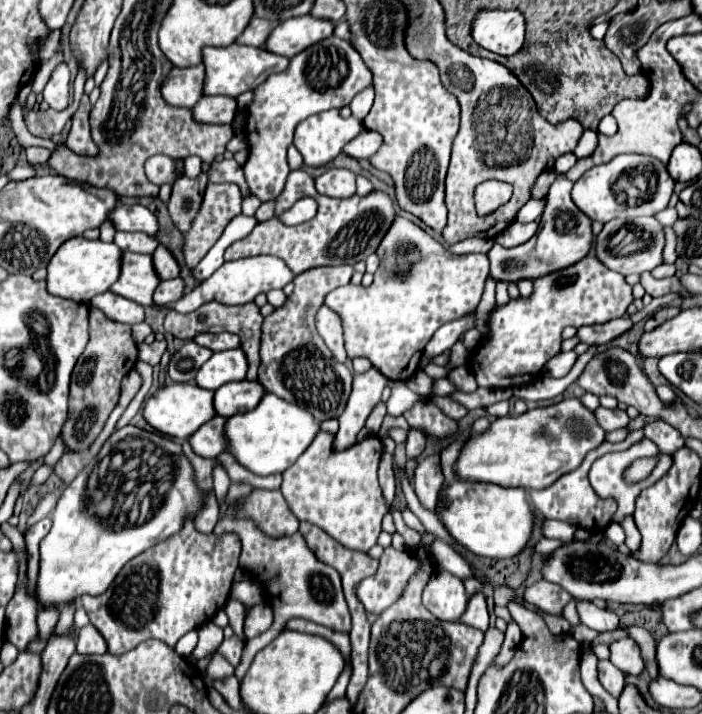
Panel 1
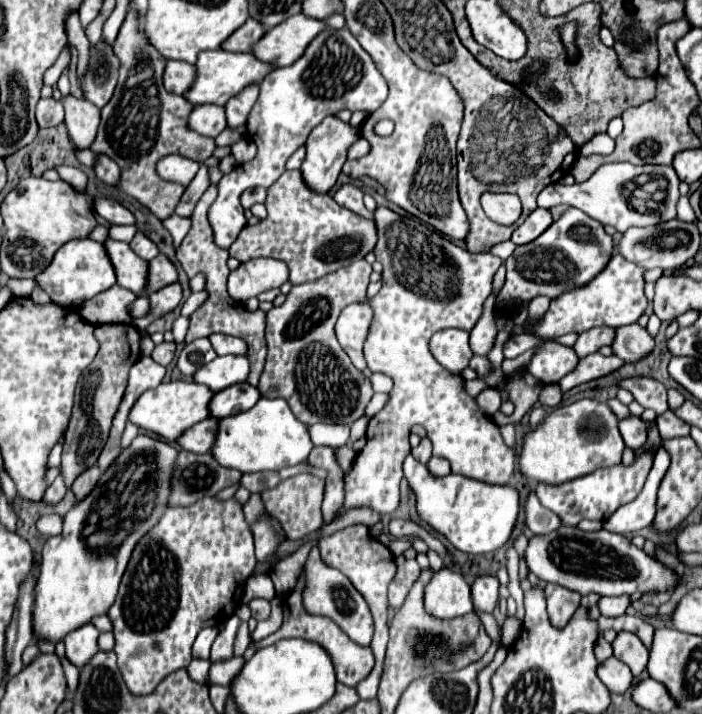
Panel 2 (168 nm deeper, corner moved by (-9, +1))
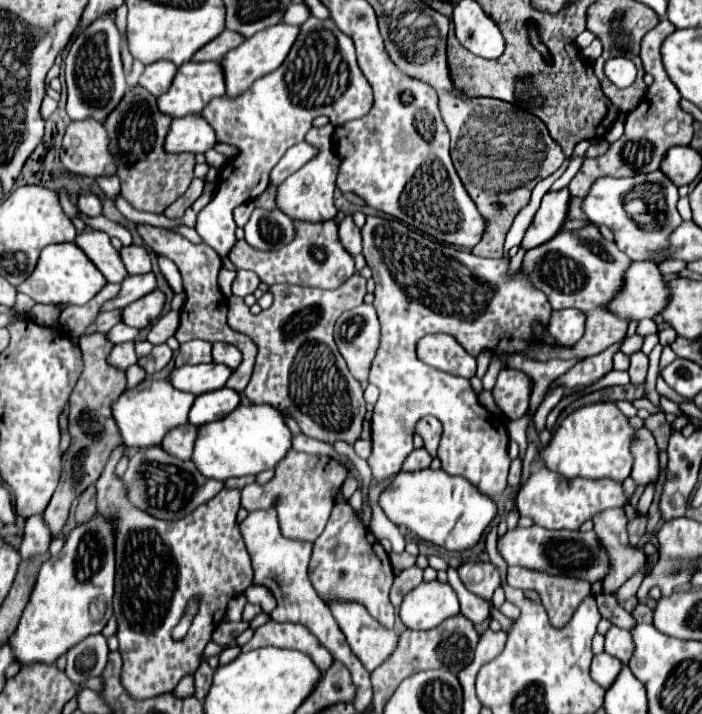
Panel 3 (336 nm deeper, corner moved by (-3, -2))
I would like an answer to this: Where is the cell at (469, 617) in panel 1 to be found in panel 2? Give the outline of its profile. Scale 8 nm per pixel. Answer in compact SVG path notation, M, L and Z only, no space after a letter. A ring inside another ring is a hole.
M495 576L475 578L475 582L471 586L471 596L473 596L475 610L493 614L493 610L497 606L497 590L499 590L499 582L497 582Z

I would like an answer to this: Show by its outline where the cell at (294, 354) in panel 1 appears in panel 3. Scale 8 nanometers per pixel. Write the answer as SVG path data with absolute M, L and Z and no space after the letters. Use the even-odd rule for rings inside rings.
M355 273L339 289L313 289L301 285L271 285L273 305L259 315L251 315L239 297L229 297L229 327L249 335L259 353L255 371L245 387L251 403L267 403L291 415L301 431L329 445L337 441L355 443L361 437L365 419L363 387L349 373L345 359L333 339L335 321L343 311L363 303L365 279Z

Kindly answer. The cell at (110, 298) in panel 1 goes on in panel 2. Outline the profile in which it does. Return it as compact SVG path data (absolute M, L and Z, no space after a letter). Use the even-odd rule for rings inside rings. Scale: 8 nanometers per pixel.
M115 284L95 298L83 302L79 314L91 324L131 324L133 316L129 314L129 306L135 300L137 296L131 290Z

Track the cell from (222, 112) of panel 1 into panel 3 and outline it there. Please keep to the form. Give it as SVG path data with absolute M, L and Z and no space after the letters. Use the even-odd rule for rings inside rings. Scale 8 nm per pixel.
M185 115L173 119L165 137L167 153L205 153L215 145L211 125L199 115Z

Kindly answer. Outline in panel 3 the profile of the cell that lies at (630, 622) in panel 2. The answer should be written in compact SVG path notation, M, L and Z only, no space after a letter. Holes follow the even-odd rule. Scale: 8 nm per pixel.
M605 593L603 595L597 595L597 605L599 605L601 615L605 619L609 619L613 625L623 627L623 629L629 629L629 631L631 631L631 627L635 627L635 619L631 617L631 613L627 613L619 605L619 601L613 597L613 593L609 593L609 595L605 595Z

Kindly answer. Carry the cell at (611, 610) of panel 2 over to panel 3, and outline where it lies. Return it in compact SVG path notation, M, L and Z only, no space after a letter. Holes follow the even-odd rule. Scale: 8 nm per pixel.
M637 571L633 577L629 577L629 579L619 587L619 591L617 591L617 599L621 601L621 599L629 599L629 597L633 597L633 595L637 593L637 589L639 589L643 577L645 577L643 571Z

